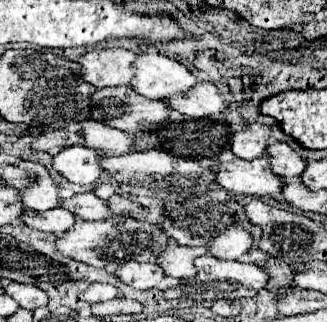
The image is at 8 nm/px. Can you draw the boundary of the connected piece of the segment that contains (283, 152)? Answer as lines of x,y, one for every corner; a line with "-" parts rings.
268,142
268,152
264,152
272,162
272,172
280,178
300,176
300,172
306,168
306,162
284,142

